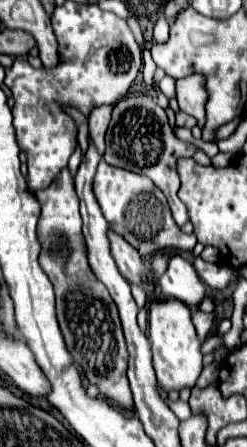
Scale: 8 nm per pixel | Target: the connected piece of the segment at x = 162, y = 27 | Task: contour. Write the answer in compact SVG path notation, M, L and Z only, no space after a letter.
M161 16L153 28L153 40L155 42L165 42L169 38L169 20Z

